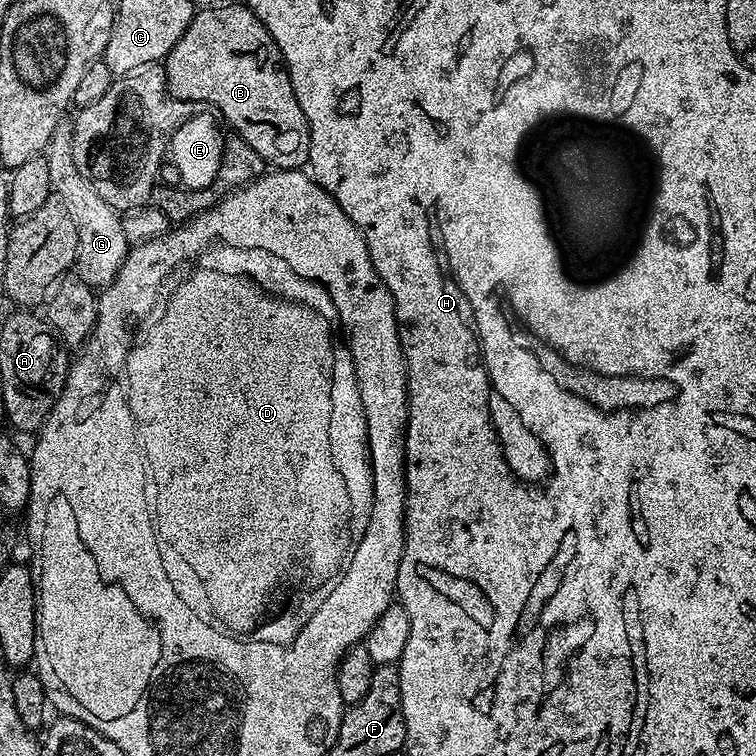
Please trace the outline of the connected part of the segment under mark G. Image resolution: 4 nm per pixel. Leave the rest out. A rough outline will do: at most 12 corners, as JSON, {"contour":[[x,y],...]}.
{"contour":[[71,123],[44,149],[55,199],[78,230],[75,275],[102,290],[130,245],[121,213],[74,162]]}

